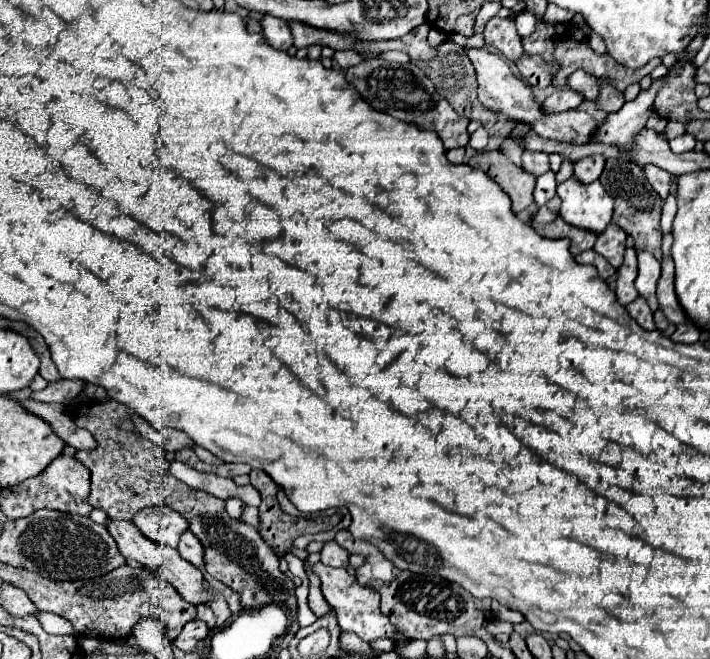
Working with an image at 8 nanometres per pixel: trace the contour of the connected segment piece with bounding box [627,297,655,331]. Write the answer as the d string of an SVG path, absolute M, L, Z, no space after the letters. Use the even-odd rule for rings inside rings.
M637 297L631 305L627 305L627 311L629 315L647 331L653 331L655 329L655 323L653 323L653 313L651 309L647 307L647 303L643 301L643 297Z

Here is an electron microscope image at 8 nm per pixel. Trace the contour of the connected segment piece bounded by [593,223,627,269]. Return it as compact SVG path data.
M611 223L605 233L601 233L597 237L597 243L595 243L595 251L605 257L615 269L621 267L623 263L623 253L625 253L625 239L627 239L627 233L623 233L623 229L619 229L615 223Z

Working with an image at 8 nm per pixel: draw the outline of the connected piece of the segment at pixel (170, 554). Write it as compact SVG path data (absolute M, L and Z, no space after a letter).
M107 519L107 531L109 531L111 537L117 541L121 555L125 555L127 559L135 559L135 561L139 561L141 565L149 567L151 571L163 575L163 577L179 591L179 595L181 595L187 603L191 603L191 605L205 605L205 603L213 601L213 595L203 589L203 573L201 573L195 565L183 561L175 549L161 547L161 545L155 545L153 541L147 541L147 537L143 537L143 535L139 533L139 529L137 529L131 521Z

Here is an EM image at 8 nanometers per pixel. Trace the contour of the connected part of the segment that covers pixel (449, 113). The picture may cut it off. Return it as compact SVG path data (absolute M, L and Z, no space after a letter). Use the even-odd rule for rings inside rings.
M363 59L359 65L349 67L345 71L345 79L359 91L359 95L377 111L389 113L401 121L413 123L419 129L429 129L439 133L439 139L443 141L445 149L465 147L469 143L467 125L469 119L457 115L443 97L437 95L435 87L431 85L429 77L423 69L419 69L415 63L393 63L385 59Z

